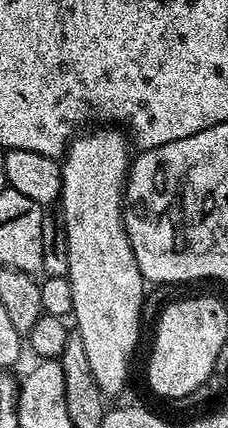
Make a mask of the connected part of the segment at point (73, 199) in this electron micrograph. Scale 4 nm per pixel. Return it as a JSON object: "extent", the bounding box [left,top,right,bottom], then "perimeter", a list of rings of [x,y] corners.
{"extent":[59,129,147,398],"perimeter":[[[102,129],[78,135],[65,151],[61,160],[63,190],[59,209],[61,208],[60,219],[63,221],[69,246],[68,277],[71,282],[72,319],[77,320],[75,332],[81,337],[87,350],[87,362],[91,365],[91,374],[95,374],[99,390],[106,397],[113,398],[116,392],[124,390],[125,383],[129,380],[129,363],[133,360],[133,351],[136,350],[137,339],[141,336],[141,307],[145,304],[147,282],[142,278],[135,262],[135,254],[125,229],[125,182],[129,178],[131,146],[118,129]]]}

